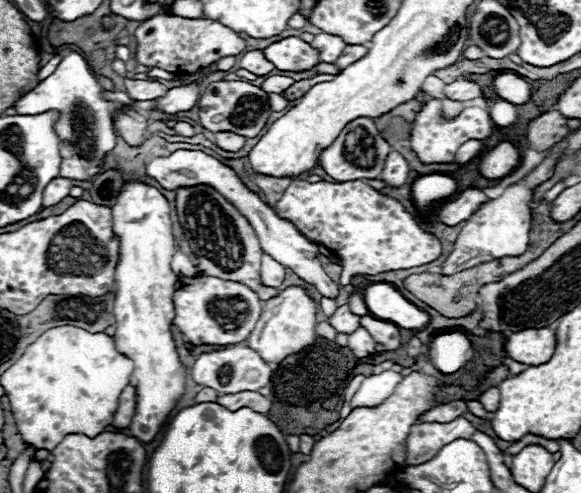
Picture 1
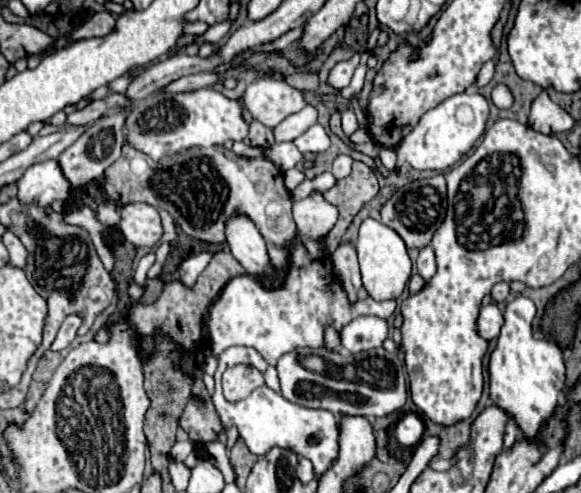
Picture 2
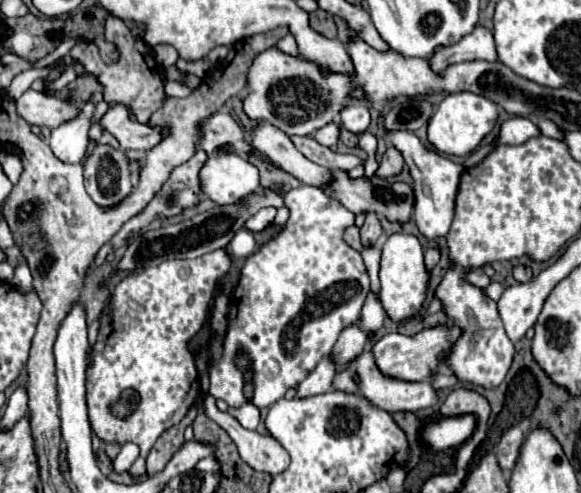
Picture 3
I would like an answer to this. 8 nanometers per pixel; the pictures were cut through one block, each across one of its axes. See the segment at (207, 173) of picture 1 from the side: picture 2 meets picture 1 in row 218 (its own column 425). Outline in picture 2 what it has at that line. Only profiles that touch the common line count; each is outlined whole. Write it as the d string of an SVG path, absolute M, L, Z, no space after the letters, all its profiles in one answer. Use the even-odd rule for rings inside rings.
M430 246L420 250L420 256L416 260L416 270L418 274L424 278L424 282L428 282L434 274L436 274L436 260L434 260L434 250Z

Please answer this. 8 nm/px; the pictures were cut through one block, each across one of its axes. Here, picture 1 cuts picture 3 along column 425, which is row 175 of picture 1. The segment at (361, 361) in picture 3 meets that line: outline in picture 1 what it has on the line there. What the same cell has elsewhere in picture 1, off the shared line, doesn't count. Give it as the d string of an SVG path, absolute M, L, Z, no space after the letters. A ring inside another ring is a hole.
M390 152L390 156L386 158L386 168L382 170L380 180L386 186L402 188L406 184L406 180L408 180L408 174L410 174L410 166L404 160L404 156L400 152Z

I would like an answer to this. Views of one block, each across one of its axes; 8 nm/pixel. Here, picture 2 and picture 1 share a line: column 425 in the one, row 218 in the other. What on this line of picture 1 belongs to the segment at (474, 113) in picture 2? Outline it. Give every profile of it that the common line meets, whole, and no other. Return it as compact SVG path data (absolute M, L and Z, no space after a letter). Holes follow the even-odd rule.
M130 182L126 190L120 192L112 216L114 232L120 236L120 262L114 280L114 344L118 352L134 362L132 380L136 386L136 412L130 434L142 444L150 444L186 390L186 370L170 332L174 320L172 294L178 280L170 268L174 252L170 204L160 190L142 182Z

